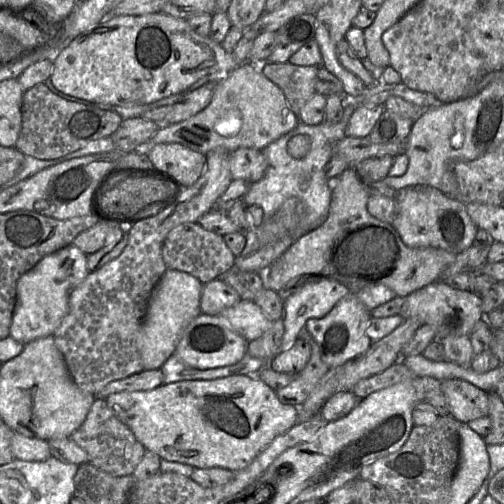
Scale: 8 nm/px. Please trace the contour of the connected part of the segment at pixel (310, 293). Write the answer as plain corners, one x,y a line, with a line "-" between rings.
324,279
315,282
309,282
294,289
291,292
285,292
283,296
283,322
284,335
280,346
280,351
289,349
299,338
299,333
306,328
307,320
311,318
322,318
326,316
340,299
348,295
349,289
335,280

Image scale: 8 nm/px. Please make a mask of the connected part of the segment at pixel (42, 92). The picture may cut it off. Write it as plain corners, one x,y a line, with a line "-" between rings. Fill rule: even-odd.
44,83
24,91
21,113
22,126
15,148
25,156
41,160
60,158
83,148
91,141
110,137
123,121
114,111
65,100

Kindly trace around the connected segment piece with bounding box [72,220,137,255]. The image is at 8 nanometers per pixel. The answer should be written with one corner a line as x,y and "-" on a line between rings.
99,220
93,227
80,233
72,242
86,255
106,246
114,246
126,235
124,227
130,228
137,222

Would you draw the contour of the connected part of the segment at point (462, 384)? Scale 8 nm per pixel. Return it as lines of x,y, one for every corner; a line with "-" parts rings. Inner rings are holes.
457,378
445,379
441,381
440,390
446,398
453,418
457,421
468,423
488,416
488,392
472,383

